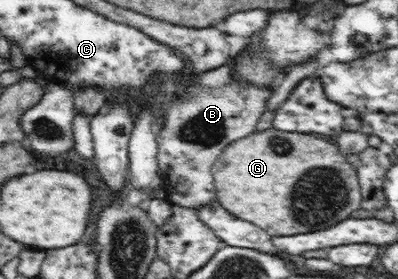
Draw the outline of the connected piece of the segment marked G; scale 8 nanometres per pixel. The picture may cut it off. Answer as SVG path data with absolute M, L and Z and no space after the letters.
M272 127L264 132L253 132L240 142L232 142L232 146L228 146L228 150L216 160L211 173L221 207L236 218L244 218L263 228L272 237L324 230L348 218L351 212L361 208L360 202L363 201L355 167L348 163L336 144L311 134L280 134L280 130Z

